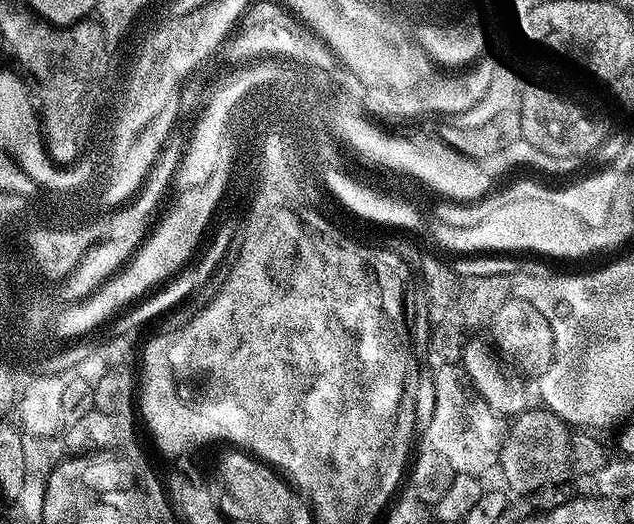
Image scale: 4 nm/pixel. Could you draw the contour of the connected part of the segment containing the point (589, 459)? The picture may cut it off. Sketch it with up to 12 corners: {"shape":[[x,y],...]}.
{"shape":[[547,408],[515,415],[498,474],[532,496],[602,468],[591,433]]}

